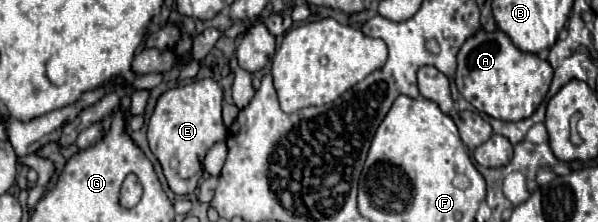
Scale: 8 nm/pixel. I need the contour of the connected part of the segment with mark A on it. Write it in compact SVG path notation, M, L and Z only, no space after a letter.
M480 30L476 36L466 40L458 52L458 70L456 86L460 94L478 110L496 120L518 122L530 118L540 102L546 98L552 82L552 68L546 60L540 60L536 54L526 54L518 50L512 40L496 30Z

